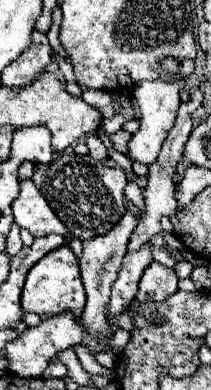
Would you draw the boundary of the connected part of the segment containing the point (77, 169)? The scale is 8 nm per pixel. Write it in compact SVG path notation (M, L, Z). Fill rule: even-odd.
M65 153L61 155L61 159L51 163L41 183L41 193L49 201L57 217L71 231L71 235L87 241L97 235L105 235L123 217L125 185L127 175L113 159L95 161L91 155ZM107 185L111 185L111 193L107 193Z

